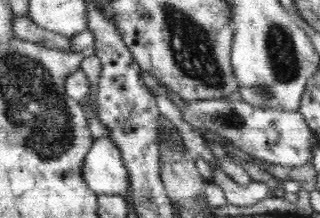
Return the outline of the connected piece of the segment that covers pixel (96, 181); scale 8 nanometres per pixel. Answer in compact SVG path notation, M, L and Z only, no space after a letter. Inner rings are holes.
M108 137L96 138L86 154L84 181L96 195L130 196L130 174L122 161L120 150Z

